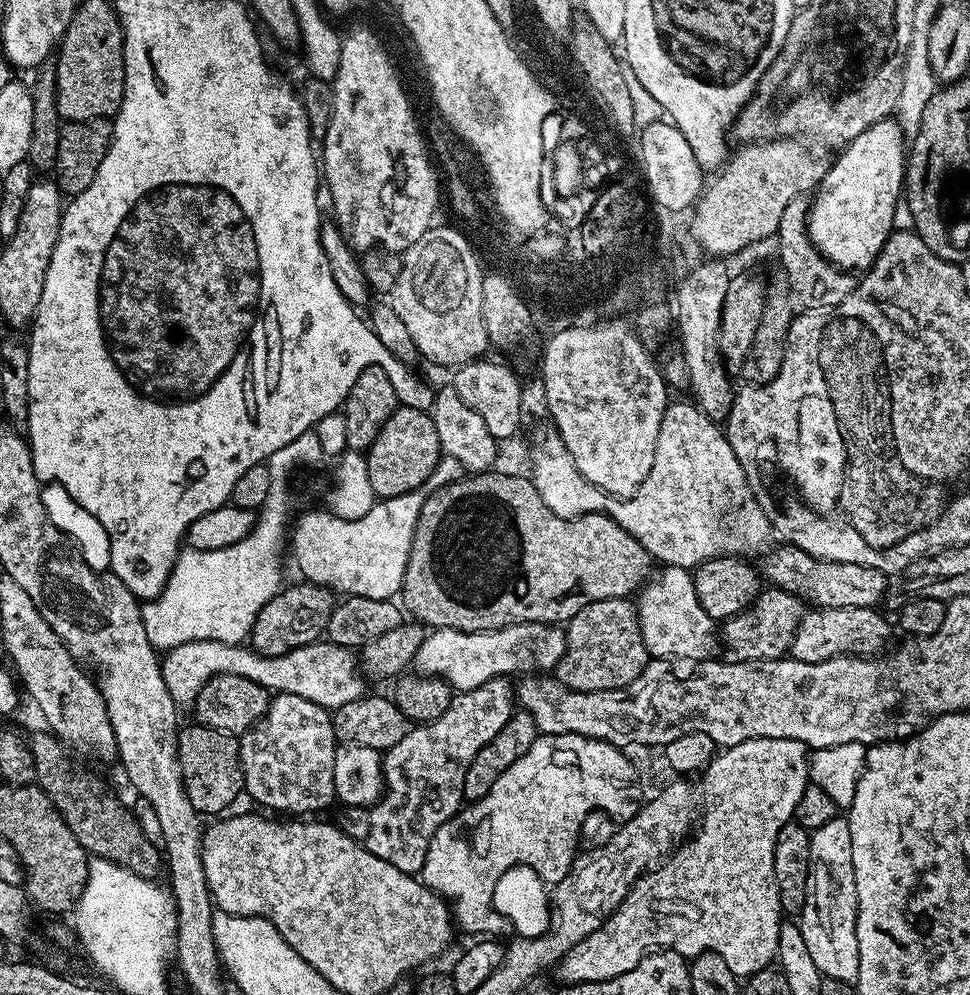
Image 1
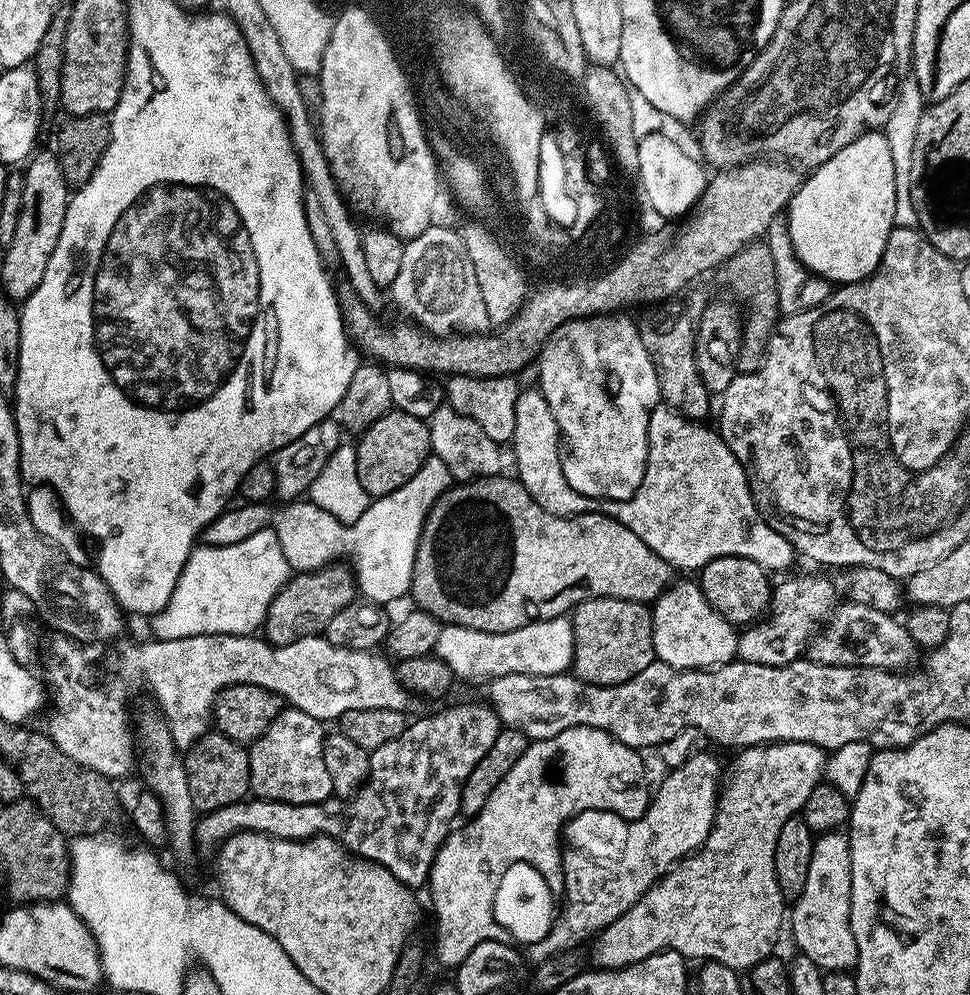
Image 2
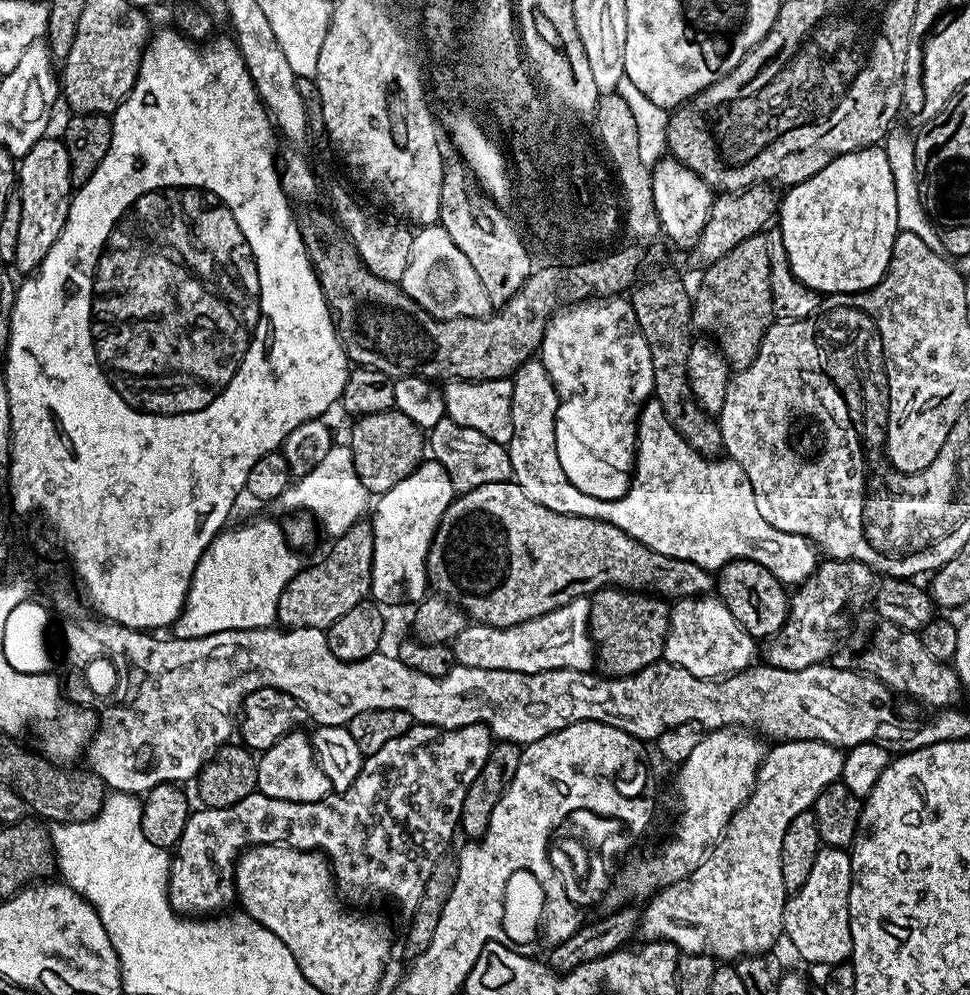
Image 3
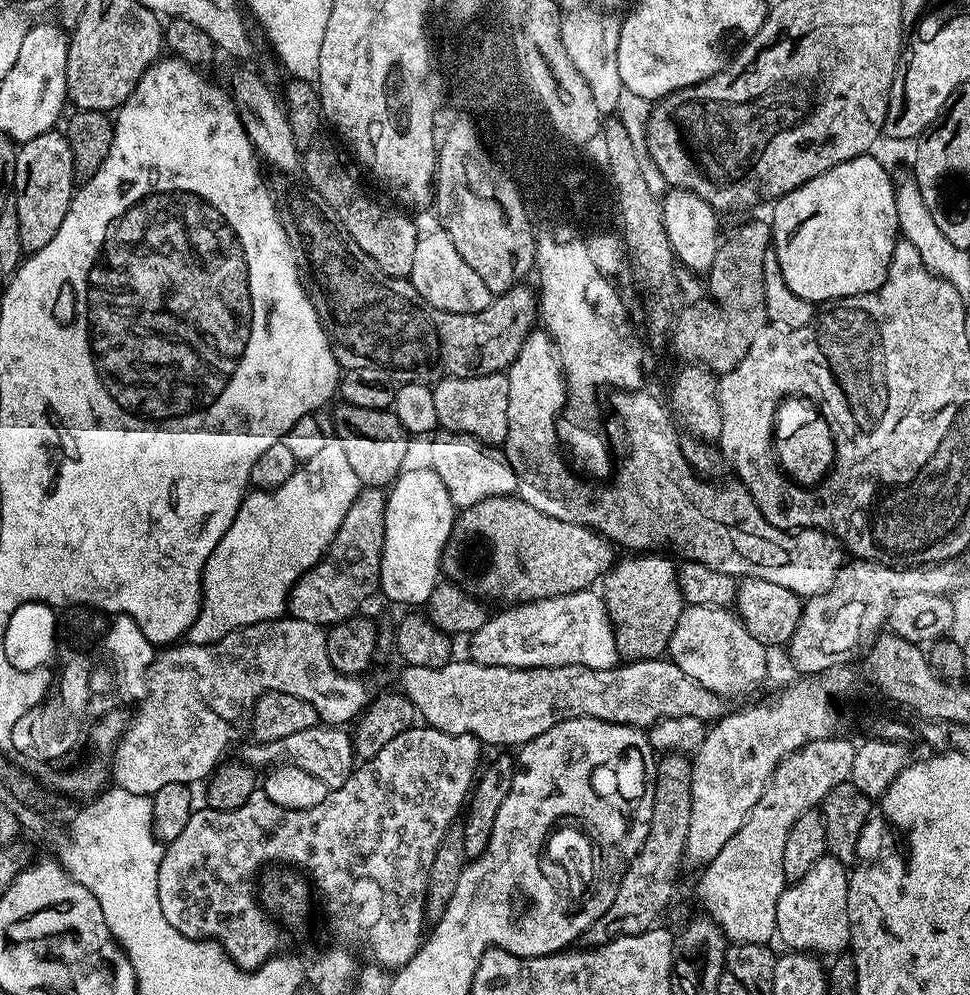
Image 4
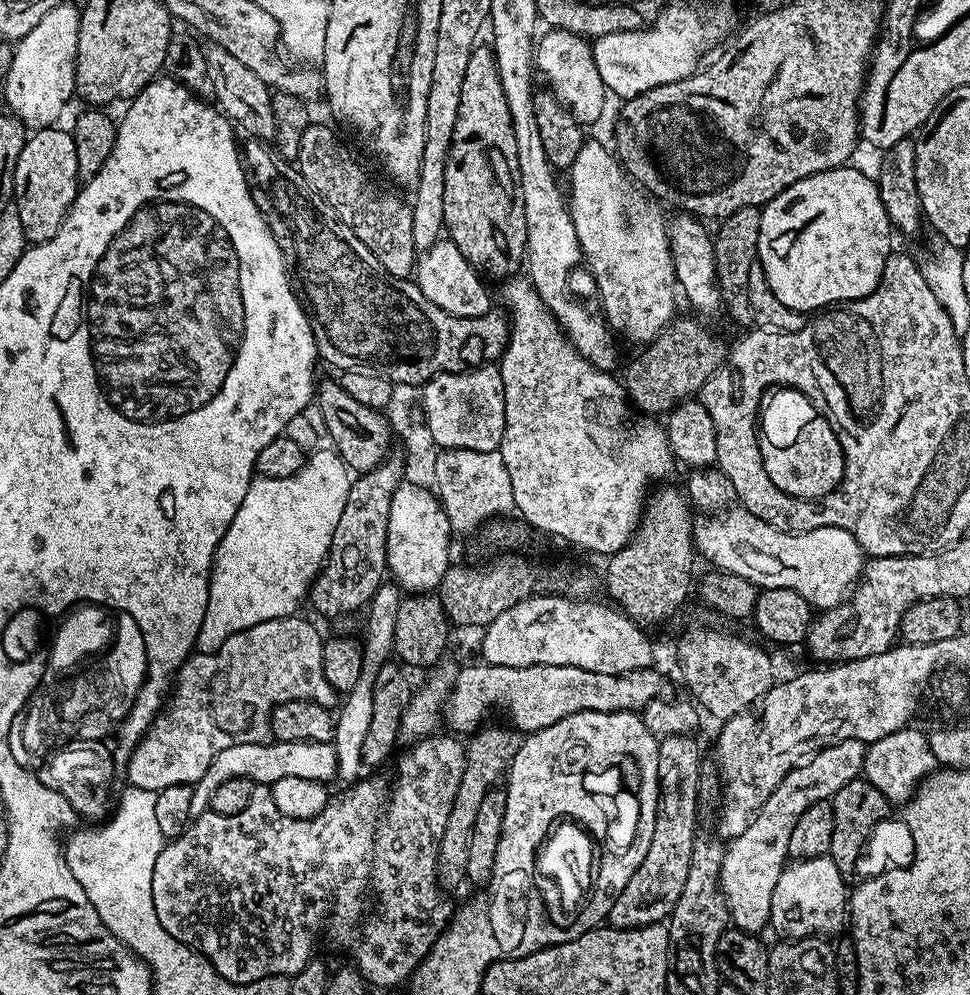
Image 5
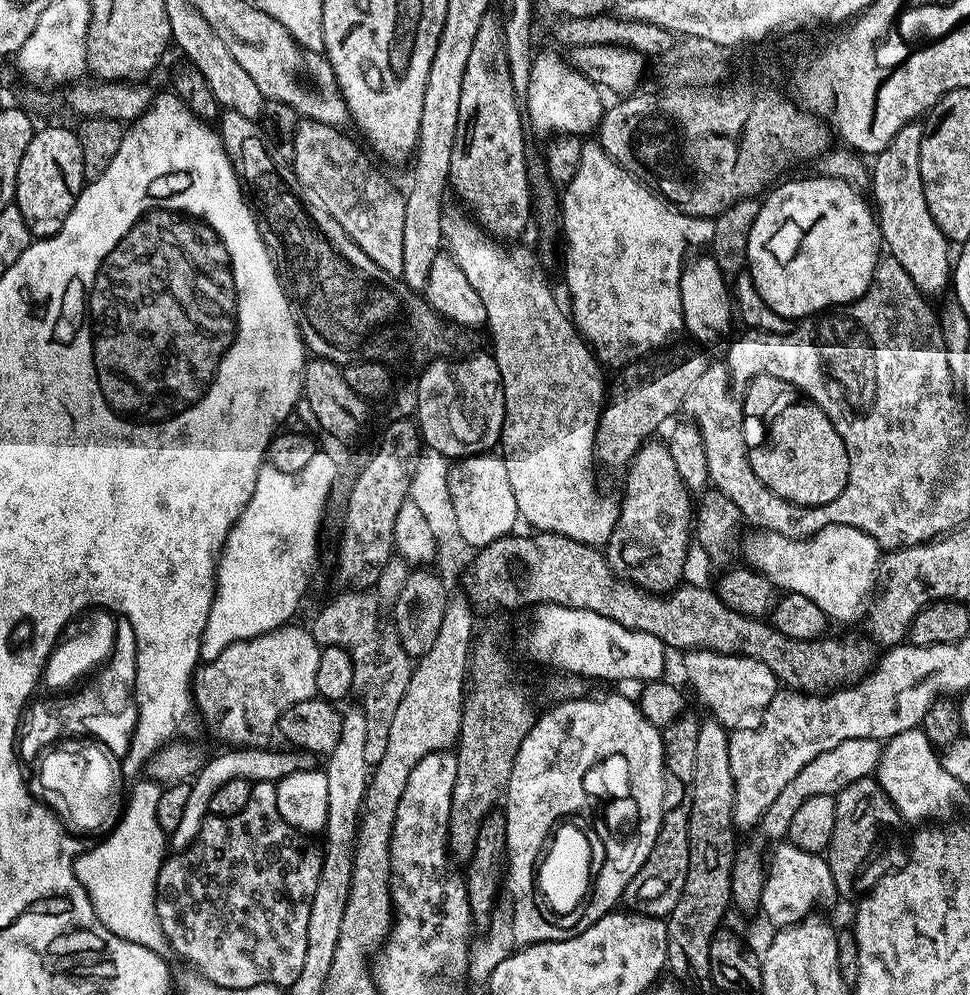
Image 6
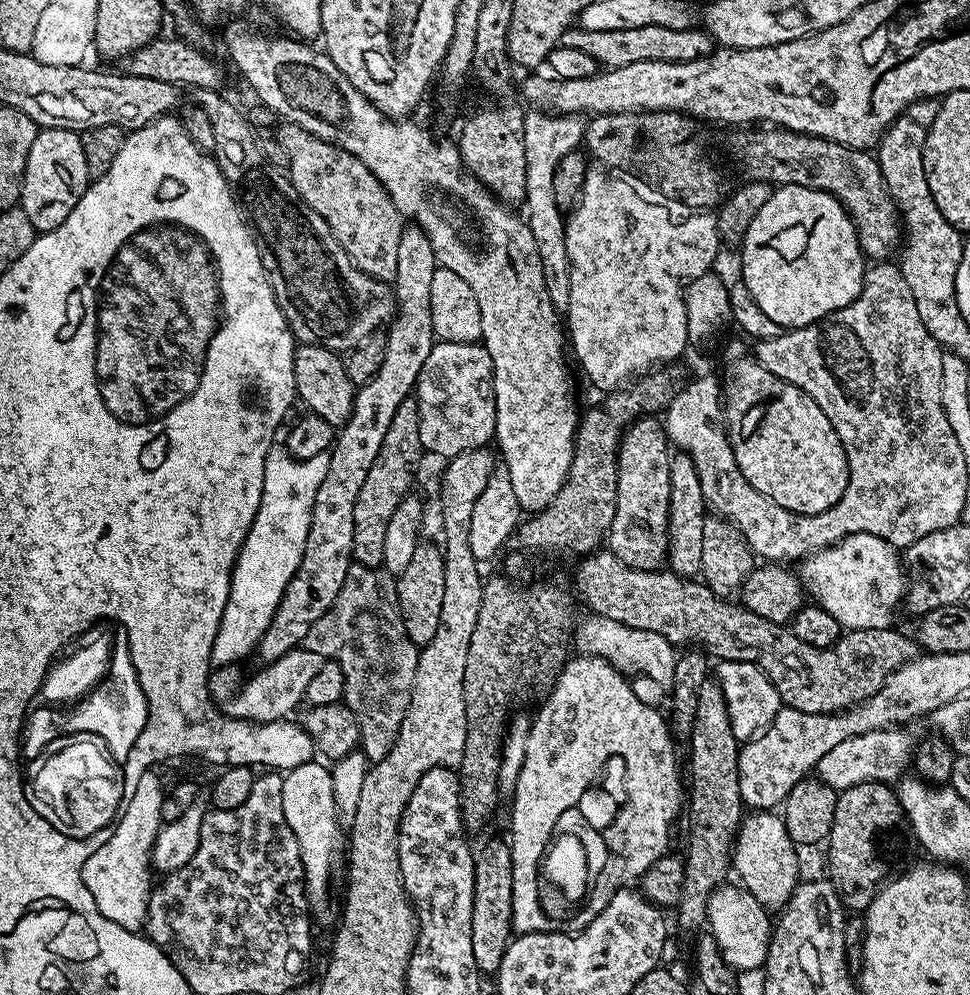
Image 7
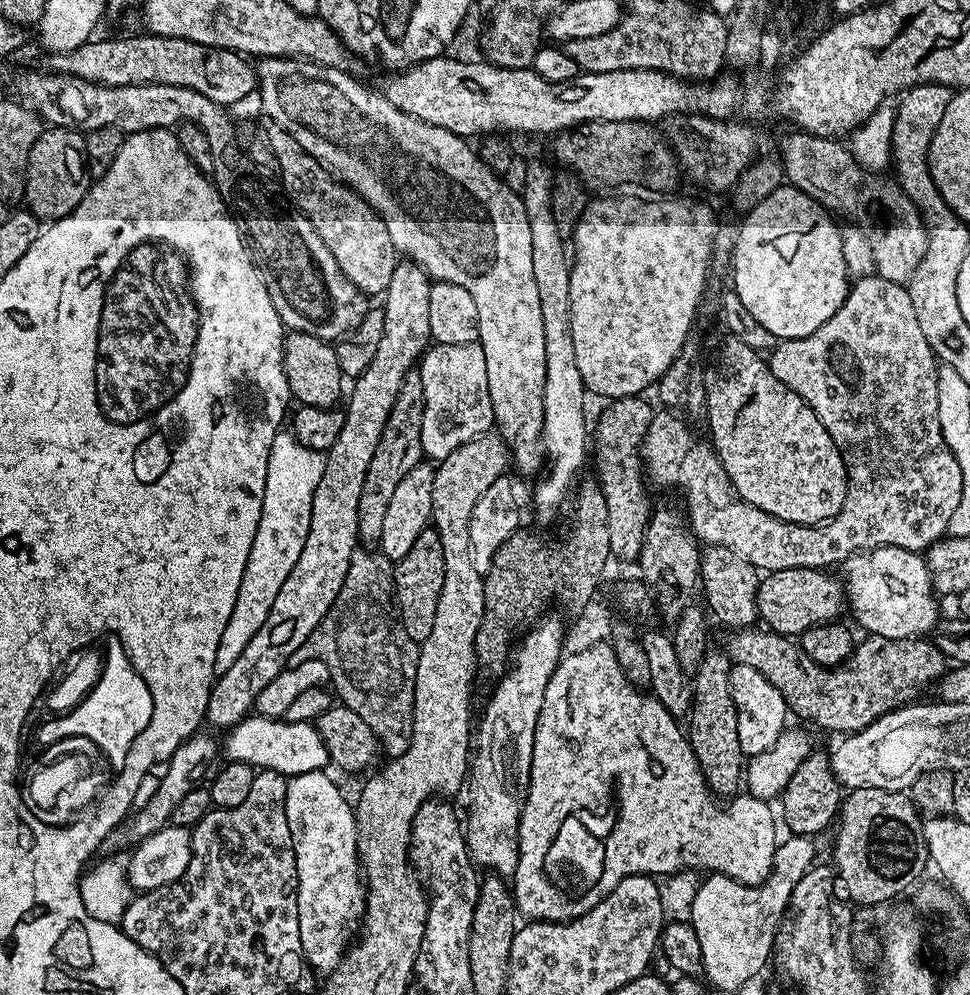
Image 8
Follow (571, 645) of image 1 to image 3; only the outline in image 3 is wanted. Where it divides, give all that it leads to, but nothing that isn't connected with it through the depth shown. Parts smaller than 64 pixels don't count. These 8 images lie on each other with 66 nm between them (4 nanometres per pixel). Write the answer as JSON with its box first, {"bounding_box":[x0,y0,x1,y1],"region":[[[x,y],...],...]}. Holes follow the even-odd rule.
{"bounding_box":[588,588,668,676],"region":[[[599,588],[590,597],[592,609],[588,627],[594,645],[594,660],[599,671],[606,676],[633,676],[646,666],[661,663],[668,633],[667,599],[643,590],[627,588]]]}

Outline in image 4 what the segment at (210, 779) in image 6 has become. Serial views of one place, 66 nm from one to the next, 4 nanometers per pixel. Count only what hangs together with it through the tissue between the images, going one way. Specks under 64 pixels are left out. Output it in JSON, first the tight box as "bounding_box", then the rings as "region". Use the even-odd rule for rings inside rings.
{"bounding_box":[242,726,354,790],"region":[[[317,726],[310,730],[302,730],[299,734],[290,734],[290,738],[282,738],[274,742],[266,742],[265,744],[259,742],[245,743],[242,760],[243,763],[256,770],[281,764],[293,764],[295,768],[306,770],[306,774],[318,778],[331,790],[342,786],[354,767],[352,736],[348,732],[347,734],[344,732],[347,731],[340,726]]]}

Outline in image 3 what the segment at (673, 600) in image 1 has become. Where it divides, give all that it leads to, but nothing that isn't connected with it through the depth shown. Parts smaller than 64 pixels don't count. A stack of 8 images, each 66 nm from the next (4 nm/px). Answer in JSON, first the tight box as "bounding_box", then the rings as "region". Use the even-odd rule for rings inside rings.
{"bounding_box":[663,594,758,680],"region":[[[709,594],[706,596],[688,596],[685,600],[675,601],[671,605],[668,613],[668,633],[666,634],[666,642],[664,643],[664,655],[663,659],[670,664],[677,664],[682,670],[690,670],[690,674],[695,676],[701,676],[707,680],[715,680],[717,678],[723,678],[726,676],[732,676],[736,672],[744,672],[747,668],[753,667],[755,656],[758,656],[758,648],[756,652],[757,641],[751,636],[744,627],[737,622],[734,618],[734,614],[730,614],[730,610],[726,610],[726,606],[715,595]]]}

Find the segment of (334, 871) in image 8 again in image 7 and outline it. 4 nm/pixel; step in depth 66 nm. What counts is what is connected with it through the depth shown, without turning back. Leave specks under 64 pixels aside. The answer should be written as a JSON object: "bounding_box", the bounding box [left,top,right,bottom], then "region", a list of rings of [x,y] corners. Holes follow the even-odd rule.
{"bounding_box":[282,762,342,908],"region":[[[309,762],[289,768],[283,773],[282,814],[288,823],[291,839],[296,842],[304,867],[304,884],[309,905],[320,908],[328,900],[328,883],[332,880],[332,867],[336,864],[336,851],[341,851],[342,825],[334,806],[334,786],[331,771],[323,763]]]}

